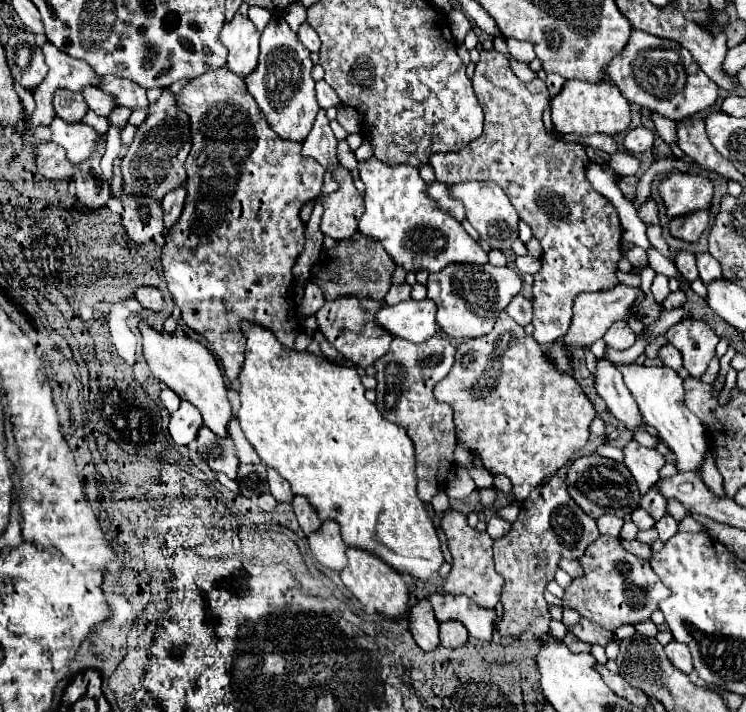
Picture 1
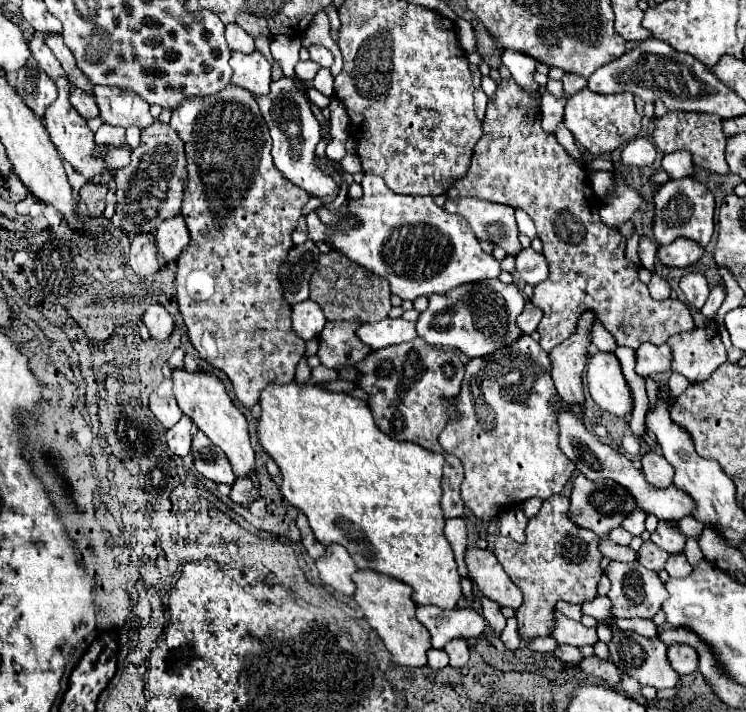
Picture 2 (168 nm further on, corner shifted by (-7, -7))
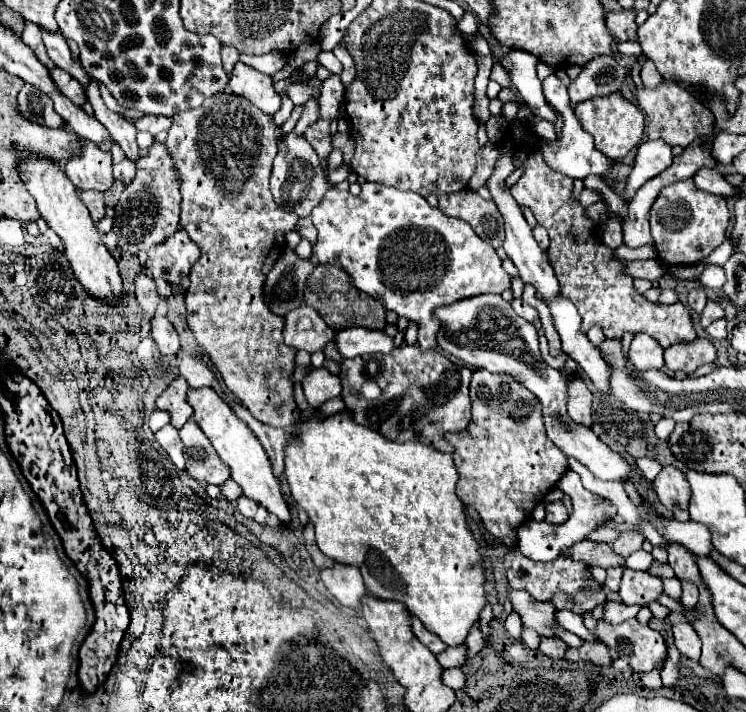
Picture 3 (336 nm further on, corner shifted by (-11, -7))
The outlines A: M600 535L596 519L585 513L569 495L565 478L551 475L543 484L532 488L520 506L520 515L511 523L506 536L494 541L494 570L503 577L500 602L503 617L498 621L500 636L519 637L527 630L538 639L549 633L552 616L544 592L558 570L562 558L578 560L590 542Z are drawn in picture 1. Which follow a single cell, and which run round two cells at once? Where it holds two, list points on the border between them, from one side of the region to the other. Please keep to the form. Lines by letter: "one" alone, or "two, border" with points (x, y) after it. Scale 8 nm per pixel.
A: one

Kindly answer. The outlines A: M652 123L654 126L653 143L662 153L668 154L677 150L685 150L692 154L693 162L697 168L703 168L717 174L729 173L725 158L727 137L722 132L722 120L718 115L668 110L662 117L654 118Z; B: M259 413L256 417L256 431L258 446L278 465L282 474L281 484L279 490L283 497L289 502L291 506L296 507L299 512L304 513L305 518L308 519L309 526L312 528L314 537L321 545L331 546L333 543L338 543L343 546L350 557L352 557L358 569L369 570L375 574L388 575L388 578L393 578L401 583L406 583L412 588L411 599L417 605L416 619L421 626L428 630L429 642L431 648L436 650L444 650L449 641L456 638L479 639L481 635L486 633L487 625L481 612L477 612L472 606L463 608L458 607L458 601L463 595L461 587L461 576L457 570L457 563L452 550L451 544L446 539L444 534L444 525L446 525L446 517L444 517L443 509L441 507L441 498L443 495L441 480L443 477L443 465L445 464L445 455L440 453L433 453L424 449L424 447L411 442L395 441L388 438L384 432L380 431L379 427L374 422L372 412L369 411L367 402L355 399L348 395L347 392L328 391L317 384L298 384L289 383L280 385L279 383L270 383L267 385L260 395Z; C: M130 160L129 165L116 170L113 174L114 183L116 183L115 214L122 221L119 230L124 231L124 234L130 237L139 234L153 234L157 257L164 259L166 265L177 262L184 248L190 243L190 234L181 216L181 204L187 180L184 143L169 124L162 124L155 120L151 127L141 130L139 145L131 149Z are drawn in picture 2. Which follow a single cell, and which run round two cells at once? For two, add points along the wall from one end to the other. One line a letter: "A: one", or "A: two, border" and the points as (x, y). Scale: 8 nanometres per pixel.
A: one
B: two, border (417, 606), (434, 605), (441, 609), (453, 609), (457, 606)
C: two, border (180, 215), (177, 214), (172, 218), (164, 220), (154, 230), (153, 234)

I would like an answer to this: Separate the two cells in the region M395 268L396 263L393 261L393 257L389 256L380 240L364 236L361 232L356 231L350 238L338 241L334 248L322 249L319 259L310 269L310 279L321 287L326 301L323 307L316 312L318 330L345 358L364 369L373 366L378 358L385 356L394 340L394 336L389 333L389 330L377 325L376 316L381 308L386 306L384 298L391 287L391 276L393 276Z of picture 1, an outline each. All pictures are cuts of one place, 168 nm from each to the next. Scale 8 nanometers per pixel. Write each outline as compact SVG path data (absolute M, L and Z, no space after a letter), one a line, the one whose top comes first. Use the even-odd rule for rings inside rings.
M356 231L350 238L338 241L334 248L322 249L319 259L310 269L310 279L321 287L325 301L348 295L384 300L391 287L391 276L395 268L393 257L389 256L380 240Z
M353 295L340 296L335 300L326 301L316 312L318 330L325 335L326 340L341 352L345 358L353 361L356 366L369 368L378 358L389 352L393 334L377 325L376 316L381 308L386 306L384 300L361 298Z

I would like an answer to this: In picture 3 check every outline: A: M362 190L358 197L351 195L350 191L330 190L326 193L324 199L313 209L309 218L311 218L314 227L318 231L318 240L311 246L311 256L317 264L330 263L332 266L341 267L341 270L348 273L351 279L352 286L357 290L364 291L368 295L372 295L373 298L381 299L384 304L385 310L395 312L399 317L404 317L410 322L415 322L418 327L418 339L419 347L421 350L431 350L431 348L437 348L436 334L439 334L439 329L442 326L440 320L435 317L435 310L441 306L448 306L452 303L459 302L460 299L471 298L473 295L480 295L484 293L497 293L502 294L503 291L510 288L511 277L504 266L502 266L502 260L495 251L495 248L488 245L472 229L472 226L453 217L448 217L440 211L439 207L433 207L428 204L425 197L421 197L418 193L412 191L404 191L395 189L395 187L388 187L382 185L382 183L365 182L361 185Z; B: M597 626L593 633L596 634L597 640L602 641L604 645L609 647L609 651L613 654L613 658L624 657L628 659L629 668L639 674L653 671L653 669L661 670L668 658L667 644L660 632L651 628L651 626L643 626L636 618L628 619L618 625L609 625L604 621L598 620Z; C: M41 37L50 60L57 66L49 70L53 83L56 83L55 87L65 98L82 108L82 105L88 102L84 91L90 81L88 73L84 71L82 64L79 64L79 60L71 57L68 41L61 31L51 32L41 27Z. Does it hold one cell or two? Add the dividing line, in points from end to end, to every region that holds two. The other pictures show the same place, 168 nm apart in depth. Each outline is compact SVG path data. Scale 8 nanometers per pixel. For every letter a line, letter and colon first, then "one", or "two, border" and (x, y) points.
A: one
B: one
C: two, border (57, 68), (63, 68), (71, 74), (83, 88)

